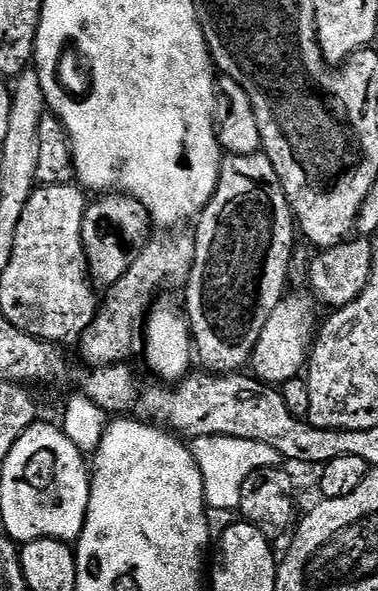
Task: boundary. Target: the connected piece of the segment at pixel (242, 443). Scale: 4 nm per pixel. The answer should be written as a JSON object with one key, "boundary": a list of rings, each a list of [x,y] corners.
{"boundary":[[[209,435],[206,439],[192,440],[191,450],[203,477],[205,502],[217,511],[236,512],[241,505],[243,481],[247,481],[247,477],[251,477],[255,469],[272,467],[279,459],[277,451],[271,449],[271,445],[226,435]]]}

